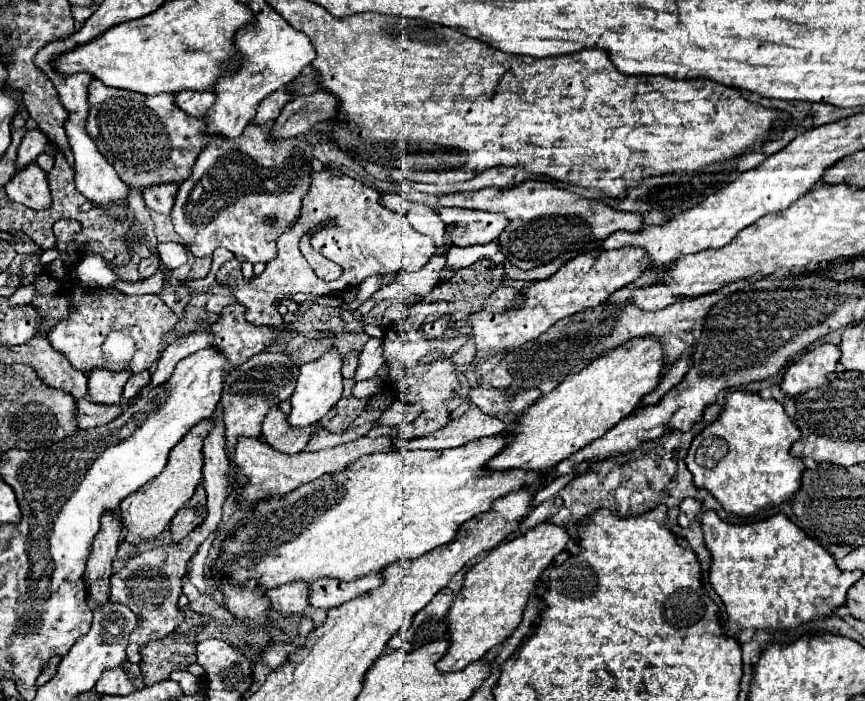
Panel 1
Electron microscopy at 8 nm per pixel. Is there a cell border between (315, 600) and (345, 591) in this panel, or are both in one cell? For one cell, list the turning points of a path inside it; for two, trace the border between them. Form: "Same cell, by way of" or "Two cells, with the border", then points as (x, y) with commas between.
Same cell, by way of (332, 598)

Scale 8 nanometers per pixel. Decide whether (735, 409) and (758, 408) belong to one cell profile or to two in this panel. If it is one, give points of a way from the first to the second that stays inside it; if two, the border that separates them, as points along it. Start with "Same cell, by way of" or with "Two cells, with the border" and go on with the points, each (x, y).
Same cell, by way of (745, 402)

